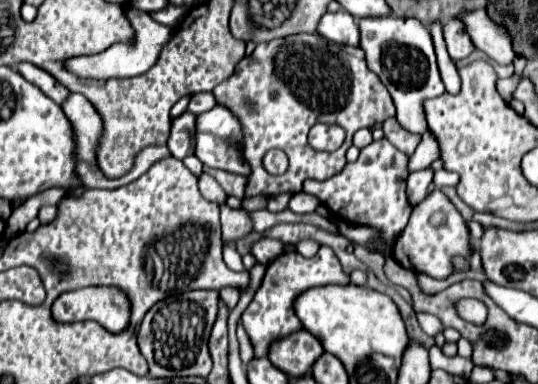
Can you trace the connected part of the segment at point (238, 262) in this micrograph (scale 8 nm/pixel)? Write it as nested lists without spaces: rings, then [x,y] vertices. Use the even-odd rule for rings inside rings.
[[[235,243],[224,245],[223,259],[230,269],[238,272],[245,270],[242,264],[242,258],[236,249]]]

